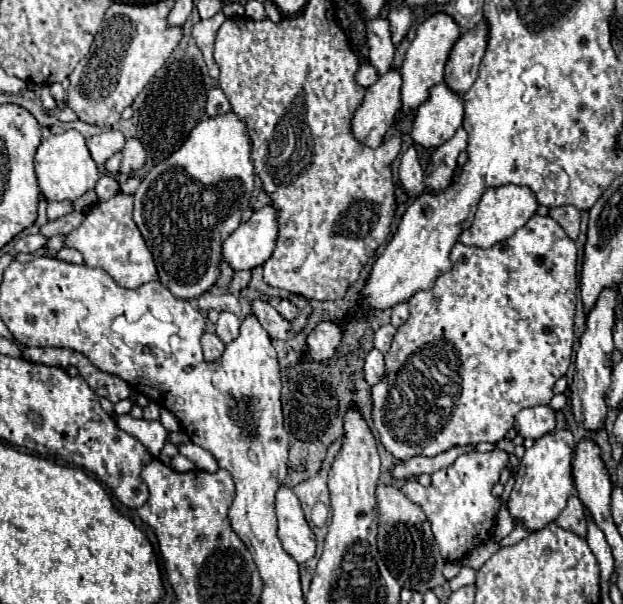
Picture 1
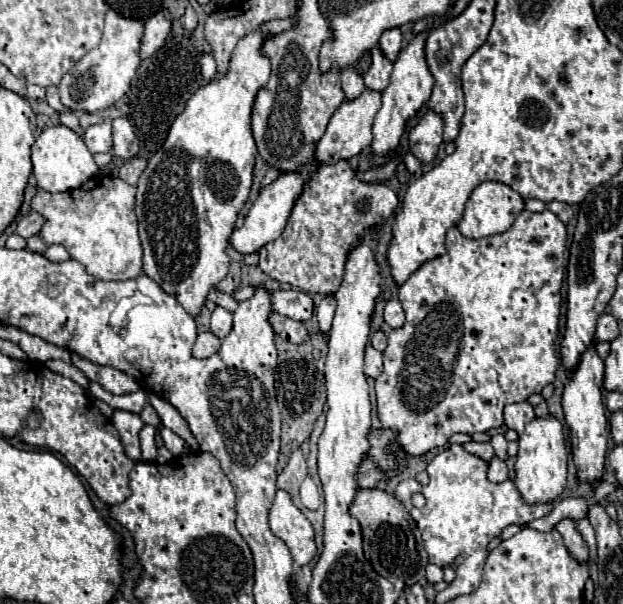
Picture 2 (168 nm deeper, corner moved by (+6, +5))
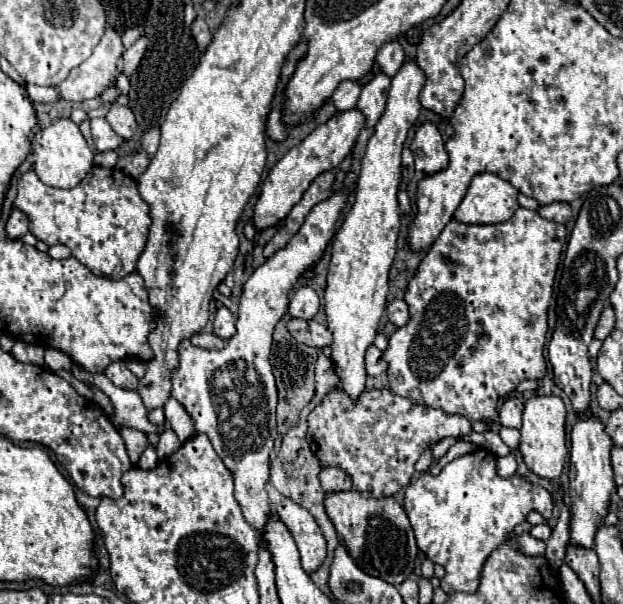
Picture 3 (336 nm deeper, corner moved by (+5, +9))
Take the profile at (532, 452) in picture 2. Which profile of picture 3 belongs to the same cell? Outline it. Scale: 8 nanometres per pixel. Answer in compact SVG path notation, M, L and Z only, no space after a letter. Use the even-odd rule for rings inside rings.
M533 396L525 402L519 450L527 466L541 478L557 480L561 476L567 458L567 446L565 446L565 404L559 396Z

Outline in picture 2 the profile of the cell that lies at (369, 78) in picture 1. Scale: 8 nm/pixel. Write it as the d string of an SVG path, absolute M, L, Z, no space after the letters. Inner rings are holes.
M344 68L342 70L342 88L344 88L346 100L354 100L354 98L358 98L362 94L362 90L366 86L364 86L362 76L354 68Z

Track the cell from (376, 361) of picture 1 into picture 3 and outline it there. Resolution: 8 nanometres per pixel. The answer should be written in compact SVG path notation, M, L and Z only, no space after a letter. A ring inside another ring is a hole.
M369 346L365 352L365 366L369 376L379 376L387 370L387 362L383 360L383 352L379 352L375 346Z

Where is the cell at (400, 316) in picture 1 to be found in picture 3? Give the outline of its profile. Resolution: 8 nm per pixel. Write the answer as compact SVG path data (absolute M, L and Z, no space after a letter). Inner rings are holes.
M393 300L387 306L387 316L397 328L401 328L409 322L409 306L405 304L405 300Z

